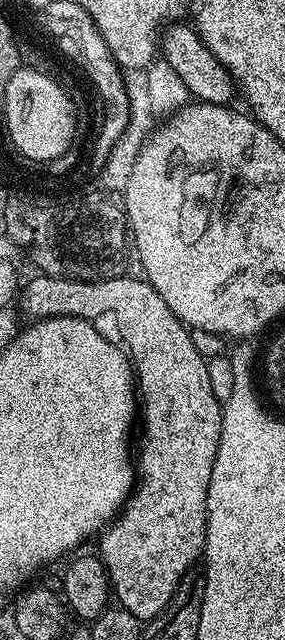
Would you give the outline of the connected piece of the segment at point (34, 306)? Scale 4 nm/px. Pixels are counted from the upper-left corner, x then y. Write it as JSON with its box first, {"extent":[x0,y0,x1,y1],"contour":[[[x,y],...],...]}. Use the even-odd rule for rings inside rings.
{"extent":[19,275,223,623],"contour":[[[48,275],[36,276],[37,277],[31,278],[30,281],[26,283],[25,290],[23,290],[22,293],[20,290],[19,293],[19,305],[21,301],[21,309],[29,316],[29,319],[44,319],[47,317],[84,317],[86,319],[98,319],[97,317],[103,316],[104,313],[113,313],[114,319],[117,320],[117,329],[121,332],[122,339],[120,338],[120,340],[123,342],[124,348],[127,350],[127,356],[135,370],[135,385],[139,390],[139,417],[140,420],[141,417],[145,420],[145,438],[141,441],[141,458],[136,458],[135,461],[135,473],[139,478],[139,484],[134,488],[133,492],[129,494],[121,512],[117,514],[112,524],[100,534],[99,542],[101,541],[101,550],[99,550],[99,556],[101,562],[105,565],[105,570],[109,573],[111,593],[115,598],[116,604],[120,606],[120,608],[131,611],[131,615],[135,615],[142,623],[148,623],[167,608],[169,600],[175,595],[177,584],[183,579],[183,575],[202,560],[205,552],[207,487],[211,483],[211,467],[215,463],[215,455],[219,451],[221,410],[223,405],[222,402],[217,401],[215,395],[212,394],[207,361],[206,358],[201,358],[201,353],[197,350],[196,343],[193,342],[194,334],[173,314],[171,307],[167,307],[167,303],[163,303],[159,291],[155,291],[155,287],[151,287],[148,281],[142,279],[140,276],[137,276],[137,278],[124,277],[124,275],[107,277],[104,281],[76,281],[75,279],[67,279],[66,277],[51,277]]]}

